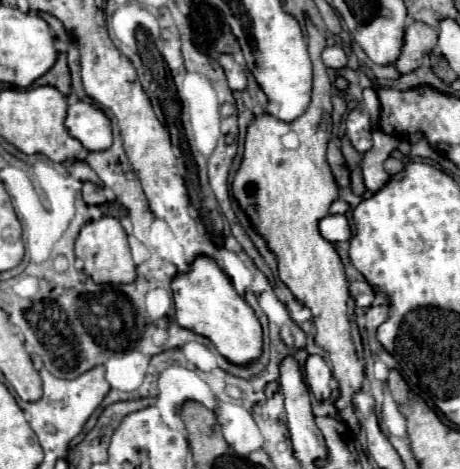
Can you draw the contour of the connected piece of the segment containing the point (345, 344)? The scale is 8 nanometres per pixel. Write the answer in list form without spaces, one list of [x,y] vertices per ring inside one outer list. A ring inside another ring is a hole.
[[[307,17],[305,31],[313,63],[311,103],[307,111],[291,123],[283,123],[269,113],[253,117],[247,127],[245,155],[233,181],[233,195],[275,253],[279,279],[303,305],[311,309],[313,325],[317,327],[315,341],[327,351],[333,377],[339,381],[341,397],[335,405],[349,425],[349,417],[355,417],[355,411],[351,409],[353,393],[361,389],[365,377],[363,343],[343,263],[335,247],[319,233],[319,221],[329,213],[329,205],[339,199],[339,185],[325,157],[331,139],[331,81],[321,59],[325,37]],[[290,132],[295,135],[291,137]],[[292,143],[297,143],[297,147],[292,149]]]

